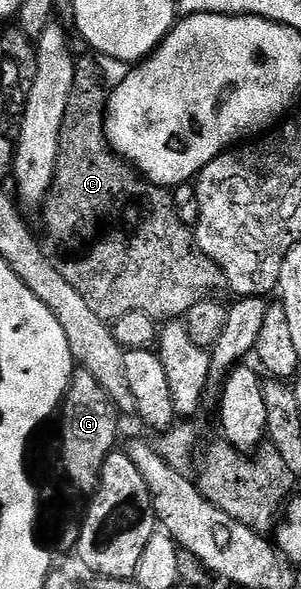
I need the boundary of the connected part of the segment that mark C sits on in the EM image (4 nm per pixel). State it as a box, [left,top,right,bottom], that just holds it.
[42,57,224,320]

